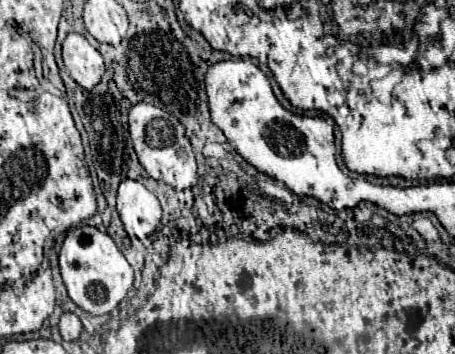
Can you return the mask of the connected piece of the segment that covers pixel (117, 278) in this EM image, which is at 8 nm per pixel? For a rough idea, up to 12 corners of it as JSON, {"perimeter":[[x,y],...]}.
{"perimeter":[[95,226],[59,252],[69,298],[101,316],[133,286],[133,268]]}

